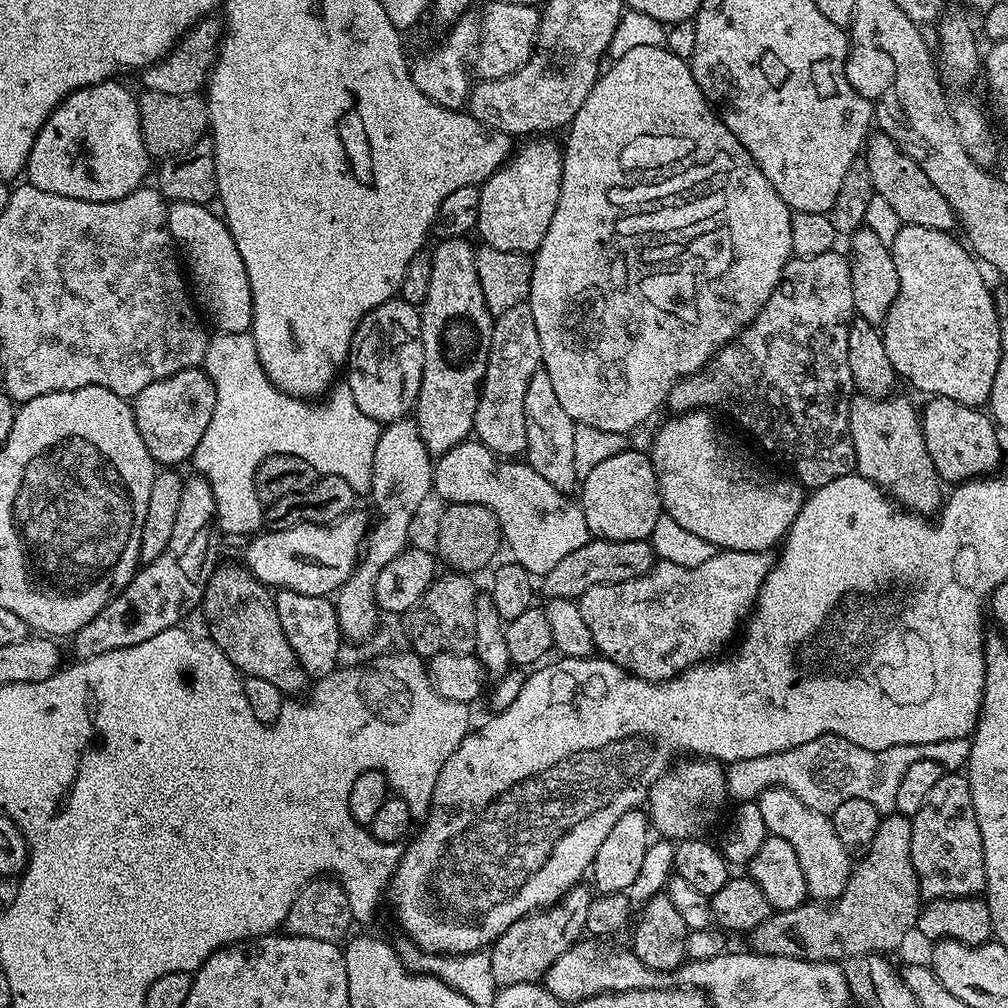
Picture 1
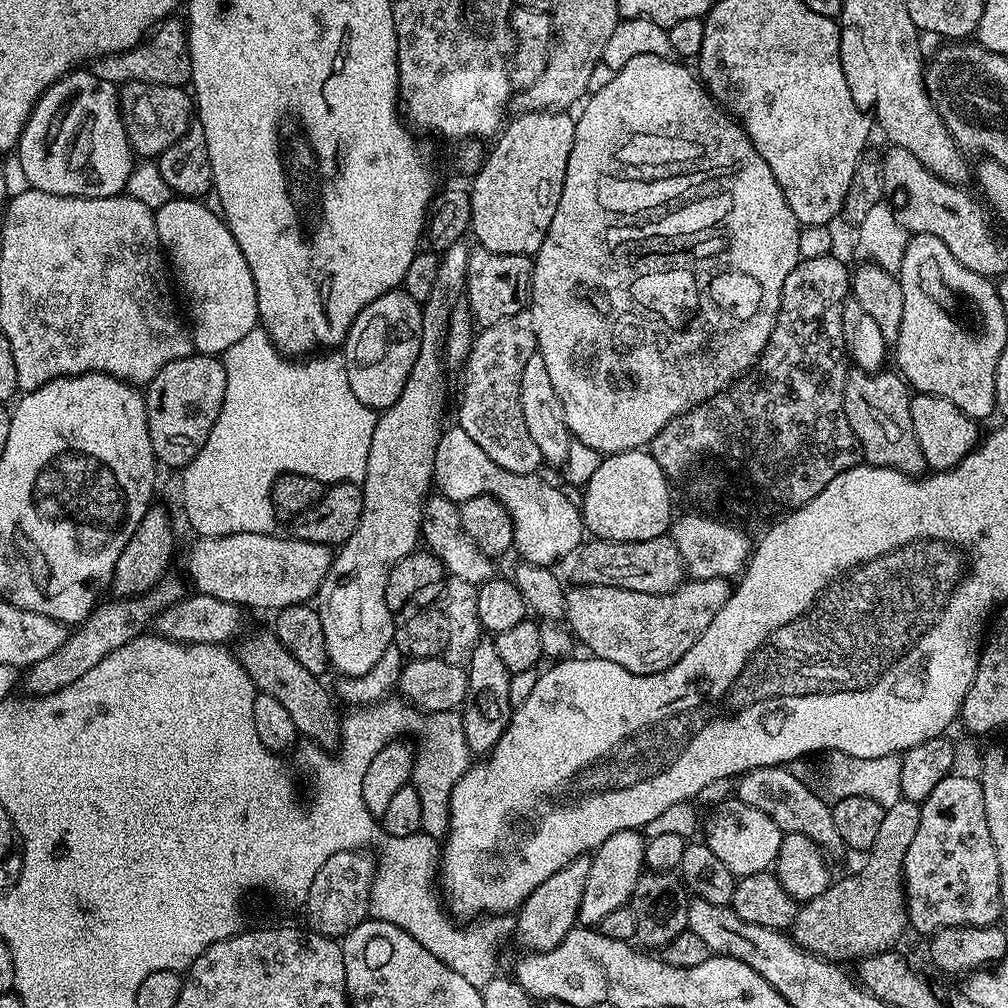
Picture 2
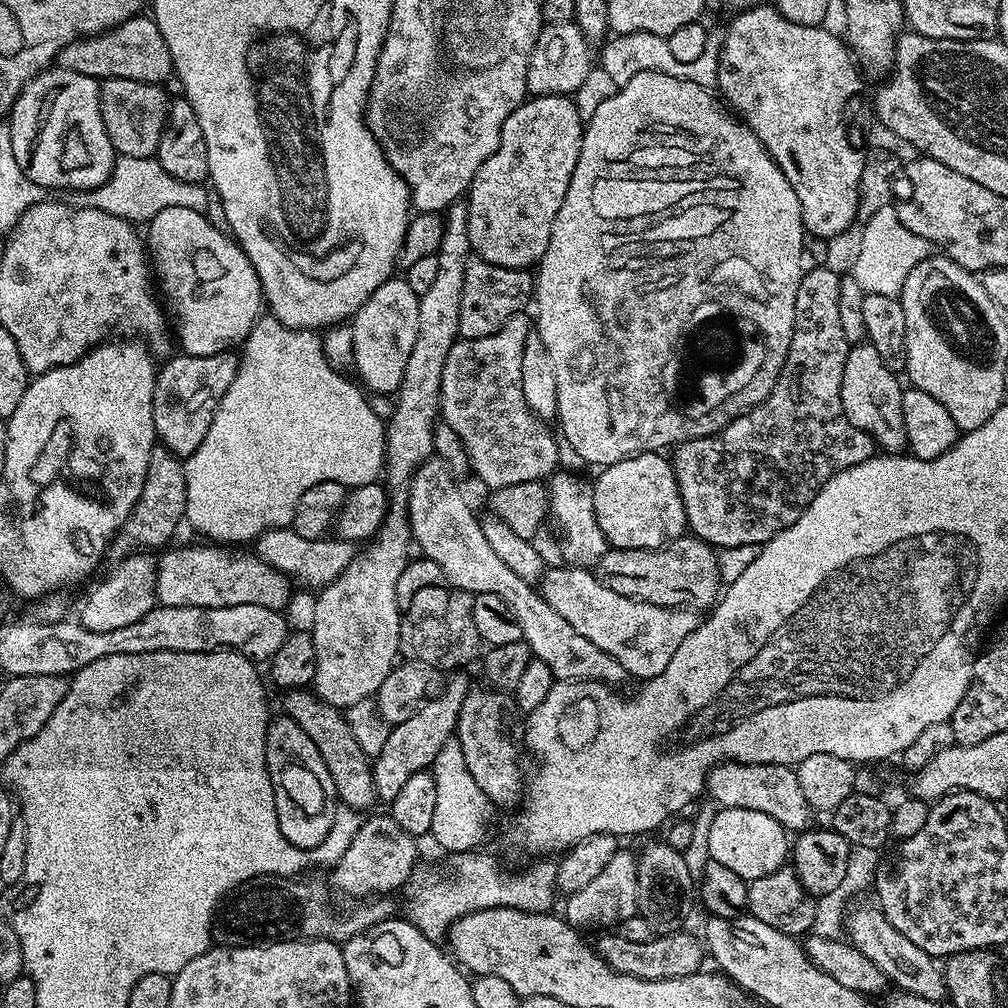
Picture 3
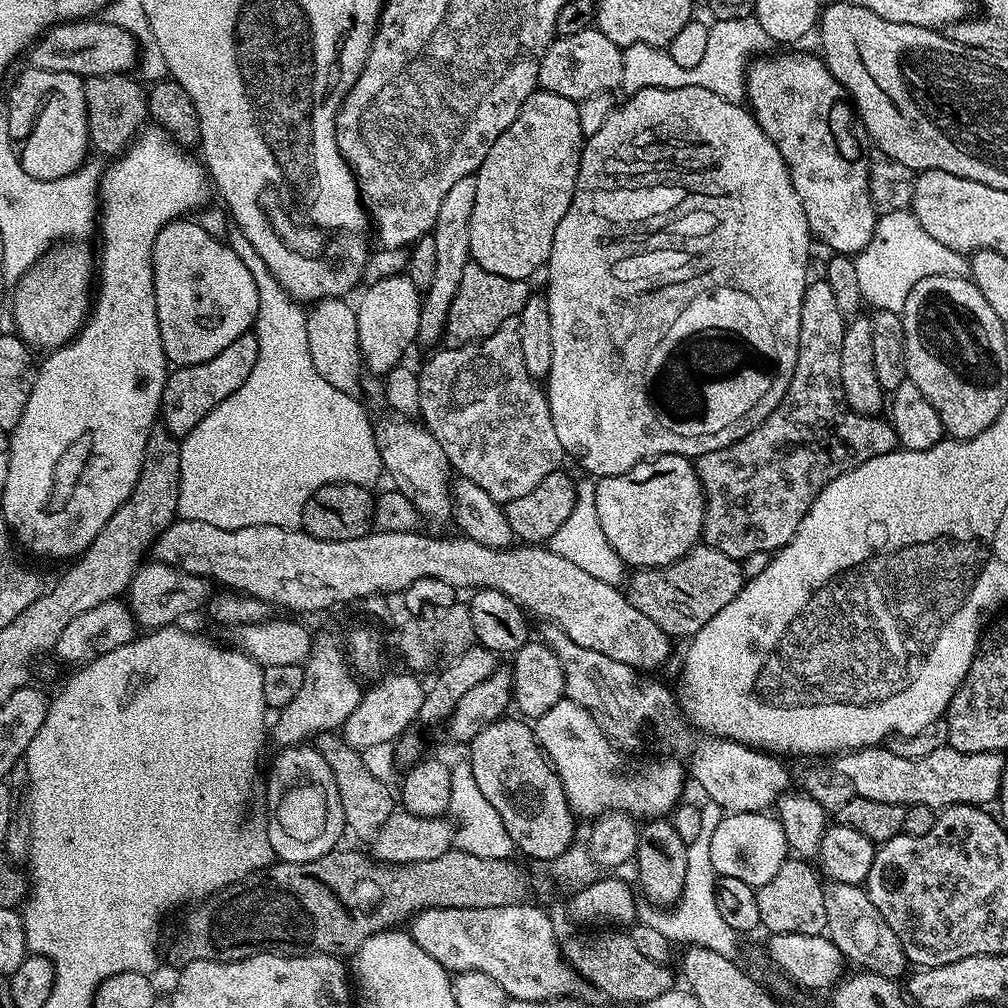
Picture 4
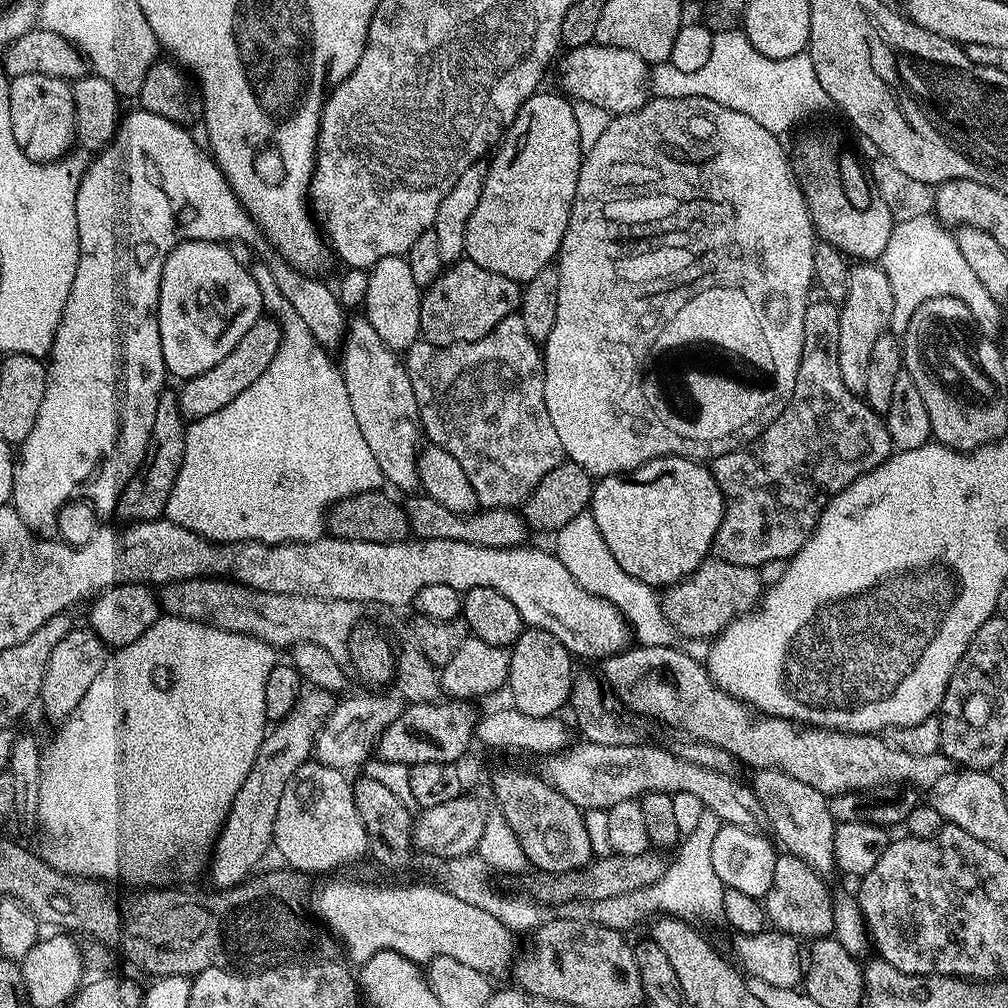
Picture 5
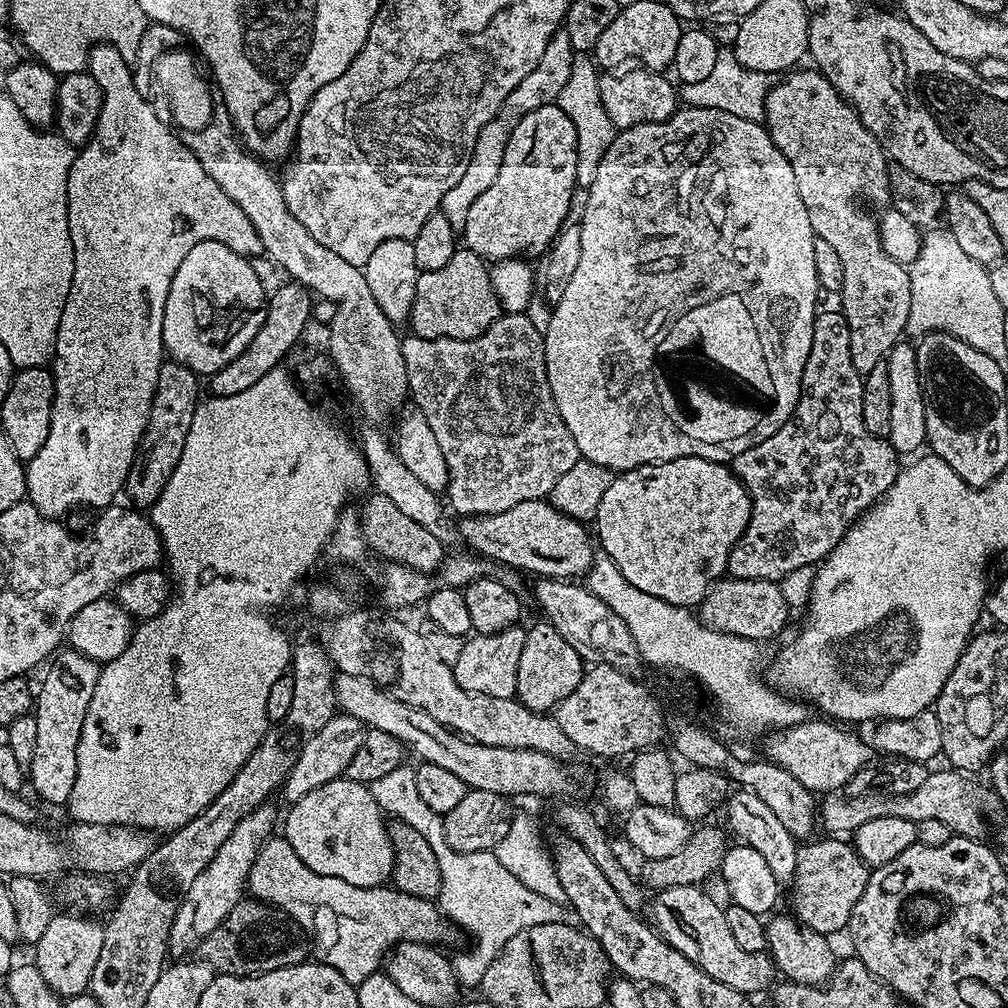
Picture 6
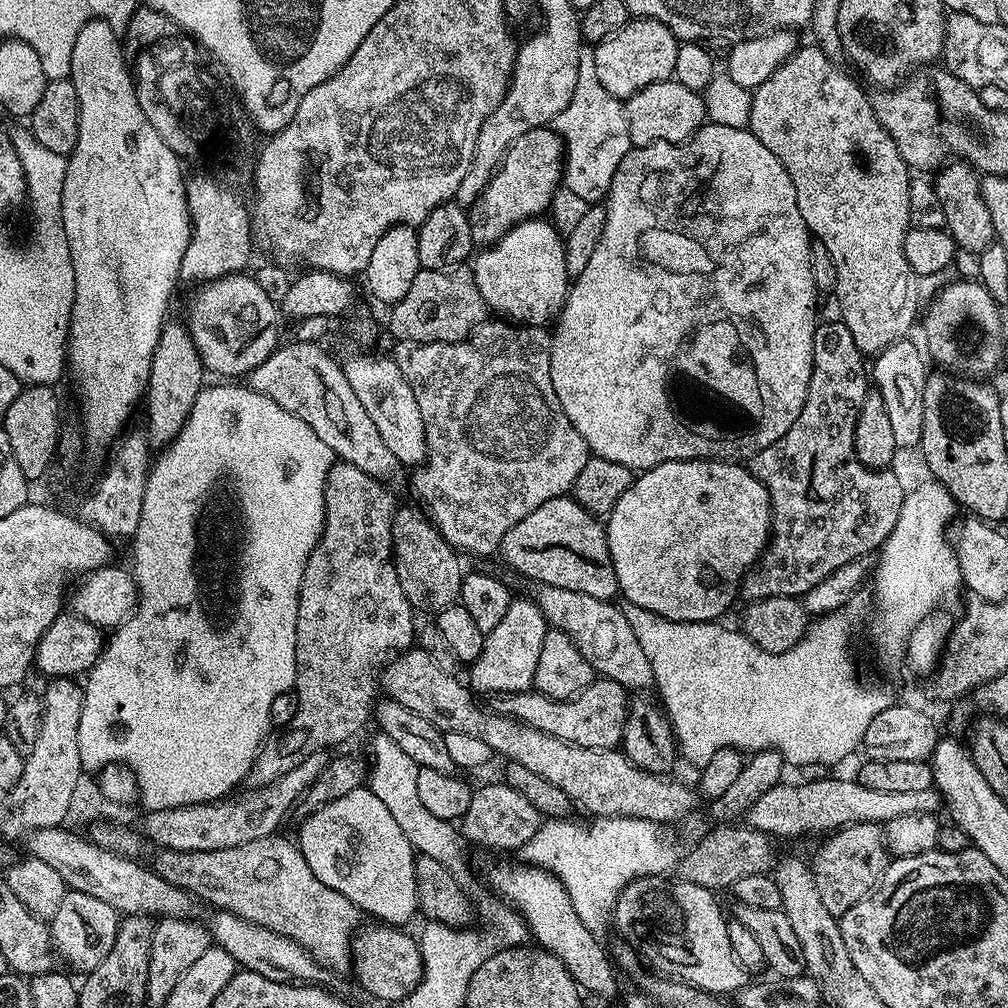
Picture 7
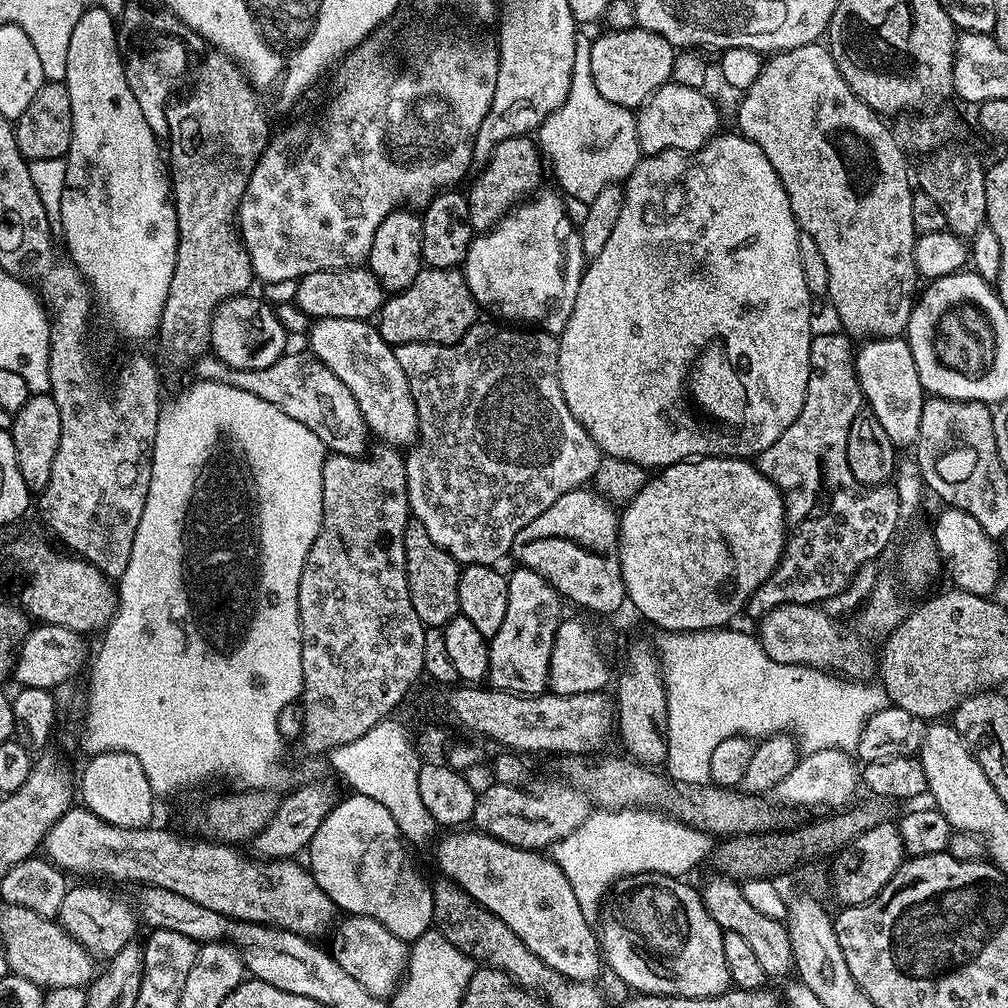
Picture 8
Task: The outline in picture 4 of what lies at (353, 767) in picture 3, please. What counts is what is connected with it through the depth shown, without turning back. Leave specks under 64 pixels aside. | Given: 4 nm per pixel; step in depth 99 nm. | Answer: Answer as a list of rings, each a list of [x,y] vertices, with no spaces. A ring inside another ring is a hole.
[[[335,731],[321,732],[315,737],[314,747],[326,758],[326,766],[334,774],[334,782],[338,785],[338,798],[342,798],[342,814],[349,833],[352,832],[360,840],[371,842],[376,839],[378,830],[390,818],[394,811],[394,792],[387,784],[383,784],[374,774],[370,774],[370,769],[366,767],[363,755],[357,749],[344,741],[343,735]]]

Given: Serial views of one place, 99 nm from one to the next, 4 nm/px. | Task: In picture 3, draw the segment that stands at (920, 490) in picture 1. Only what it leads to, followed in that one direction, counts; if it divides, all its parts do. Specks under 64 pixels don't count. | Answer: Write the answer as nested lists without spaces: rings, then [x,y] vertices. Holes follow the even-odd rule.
[[[867,342],[849,347],[846,366],[842,370],[842,410],[854,426],[872,436],[877,449],[888,454],[900,454],[907,449],[906,421],[902,419],[902,394],[897,373],[882,362],[878,350]]]

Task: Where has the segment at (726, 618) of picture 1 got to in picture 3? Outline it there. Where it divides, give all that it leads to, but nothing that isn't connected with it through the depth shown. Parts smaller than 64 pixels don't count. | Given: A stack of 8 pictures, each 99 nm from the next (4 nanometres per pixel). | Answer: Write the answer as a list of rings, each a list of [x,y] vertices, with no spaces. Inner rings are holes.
[[[549,567],[538,584],[538,591],[582,638],[594,642],[598,650],[606,650],[610,658],[617,660],[629,677],[637,676],[643,682],[662,674],[670,666],[670,658],[686,642],[686,638],[702,620],[690,608],[663,608],[645,600],[626,598],[614,594],[587,567]]]

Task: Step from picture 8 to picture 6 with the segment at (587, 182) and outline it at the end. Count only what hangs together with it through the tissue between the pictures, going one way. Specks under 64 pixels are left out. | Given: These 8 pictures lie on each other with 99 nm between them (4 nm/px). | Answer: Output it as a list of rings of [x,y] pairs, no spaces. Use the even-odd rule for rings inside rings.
[[[573,55],[570,79],[562,88],[562,94],[558,94],[554,102],[564,111],[566,118],[574,122],[574,134],[578,134],[579,179],[584,182],[591,181],[592,175],[596,173],[598,162],[606,154],[614,135],[610,114],[606,114],[606,106],[602,106],[601,79],[598,65],[591,55]]]

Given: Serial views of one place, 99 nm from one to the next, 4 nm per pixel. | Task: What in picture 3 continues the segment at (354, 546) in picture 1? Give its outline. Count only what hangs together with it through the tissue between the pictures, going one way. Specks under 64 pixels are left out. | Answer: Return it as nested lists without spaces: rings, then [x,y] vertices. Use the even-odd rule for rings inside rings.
[[[169,547],[159,553],[156,561],[156,602],[159,607],[266,606],[277,610],[285,607],[290,580],[283,572],[274,570],[255,554],[231,556],[227,547],[208,547],[212,548]]]

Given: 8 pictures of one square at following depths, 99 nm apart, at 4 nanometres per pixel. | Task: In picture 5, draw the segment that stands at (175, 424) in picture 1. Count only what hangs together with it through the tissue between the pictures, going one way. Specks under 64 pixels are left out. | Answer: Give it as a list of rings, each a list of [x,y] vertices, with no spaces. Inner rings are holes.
[[[260,315],[254,326],[242,334],[242,342],[238,342],[238,346],[234,346],[234,350],[230,350],[222,362],[210,366],[210,370],[202,370],[202,374],[191,376],[179,385],[180,413],[184,415],[185,421],[204,420],[206,414],[220,412],[222,406],[230,406],[230,402],[234,402],[242,390],[252,388],[254,382],[258,382],[262,374],[267,373],[266,366],[274,362],[274,354],[278,354],[278,346],[282,342],[282,327],[279,323],[281,321],[271,315]]]

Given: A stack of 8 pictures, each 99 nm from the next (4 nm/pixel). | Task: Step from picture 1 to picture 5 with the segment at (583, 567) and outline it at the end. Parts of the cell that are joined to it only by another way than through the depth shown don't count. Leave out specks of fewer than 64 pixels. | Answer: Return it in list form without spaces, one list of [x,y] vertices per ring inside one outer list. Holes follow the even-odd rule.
[[[709,558],[700,565],[697,572],[680,583],[671,585],[663,593],[662,603],[666,618],[681,637],[707,641],[719,636],[726,626],[730,626],[730,622],[753,611],[759,605],[765,588],[757,569],[734,566],[719,558]]]

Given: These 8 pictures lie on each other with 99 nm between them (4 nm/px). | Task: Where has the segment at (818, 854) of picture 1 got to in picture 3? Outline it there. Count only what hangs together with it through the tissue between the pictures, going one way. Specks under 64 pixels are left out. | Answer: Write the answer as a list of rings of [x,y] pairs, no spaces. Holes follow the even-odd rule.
[[[725,761],[709,772],[706,792],[720,808],[758,810],[774,818],[790,832],[805,831],[813,823],[813,809],[800,788],[795,769],[789,765]]]

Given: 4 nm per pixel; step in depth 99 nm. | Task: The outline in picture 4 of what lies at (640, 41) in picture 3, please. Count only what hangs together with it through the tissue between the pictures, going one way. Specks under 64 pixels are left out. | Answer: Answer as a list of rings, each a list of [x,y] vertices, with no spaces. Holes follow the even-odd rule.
[[[755,15],[729,20],[713,19],[708,29],[710,39],[706,45],[706,55],[698,66],[678,66],[670,58],[667,50],[649,44],[631,44],[622,51],[622,78],[620,88],[631,94],[643,88],[681,88],[682,86],[702,86],[714,90],[714,94],[724,96],[730,102],[741,103],[745,99],[744,77],[748,74],[750,61],[764,47],[770,44],[768,35],[762,30]]]

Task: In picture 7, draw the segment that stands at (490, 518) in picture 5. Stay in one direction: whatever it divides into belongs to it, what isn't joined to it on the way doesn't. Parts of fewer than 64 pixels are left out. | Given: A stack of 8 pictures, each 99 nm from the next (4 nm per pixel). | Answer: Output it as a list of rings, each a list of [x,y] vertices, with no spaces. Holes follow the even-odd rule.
[[[568,494],[550,498],[550,502],[542,502],[542,506],[538,506],[538,510],[526,514],[526,518],[522,518],[522,522],[510,526],[510,530],[506,530],[506,534],[500,539],[499,555],[504,556],[505,565],[508,563],[514,571],[521,572],[528,580],[536,580],[537,585],[562,586],[562,590],[590,594],[590,598],[599,600],[612,600],[618,592],[612,565],[612,548],[608,544],[605,525]]]

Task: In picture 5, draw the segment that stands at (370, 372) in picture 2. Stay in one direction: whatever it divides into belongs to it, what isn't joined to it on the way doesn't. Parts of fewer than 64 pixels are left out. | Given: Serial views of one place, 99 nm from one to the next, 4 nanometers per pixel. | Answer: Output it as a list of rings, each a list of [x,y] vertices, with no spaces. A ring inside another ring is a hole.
[[[404,256],[382,258],[372,265],[368,272],[366,298],[362,305],[363,315],[367,316],[370,326],[378,333],[378,338],[393,350],[407,350],[421,339],[420,335],[420,298],[422,290],[410,275],[410,266]]]

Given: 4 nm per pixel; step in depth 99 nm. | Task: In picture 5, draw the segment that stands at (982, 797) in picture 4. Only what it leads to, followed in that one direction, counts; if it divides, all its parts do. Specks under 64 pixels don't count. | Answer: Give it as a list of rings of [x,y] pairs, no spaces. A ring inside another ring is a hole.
[[[672,644],[666,646],[629,647],[616,656],[607,657],[603,661],[605,685],[624,700],[628,696],[628,704],[637,708],[644,716],[652,720],[661,720],[672,728],[681,728],[693,741],[702,744],[714,744],[731,754],[735,761],[749,764],[752,770],[772,769],[782,771],[801,782],[806,782],[827,798],[846,794],[847,792],[866,792],[884,790],[889,786],[907,786],[917,790],[931,790],[936,782],[950,771],[950,761],[941,751],[934,754],[905,754],[903,750],[894,750],[884,741],[883,735],[866,732],[838,732],[834,728],[814,728],[806,724],[798,724],[795,720],[765,716],[743,704],[728,692],[723,692],[712,681],[707,667],[700,664],[688,652],[676,648]]]

